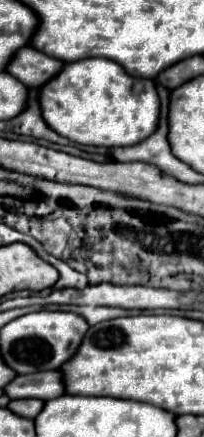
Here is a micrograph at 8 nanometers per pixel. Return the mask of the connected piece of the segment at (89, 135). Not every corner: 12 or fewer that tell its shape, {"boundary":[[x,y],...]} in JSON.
{"boundary":[[107,59],[63,63],[39,89],[45,123],[81,145],[157,129],[151,79]]}

